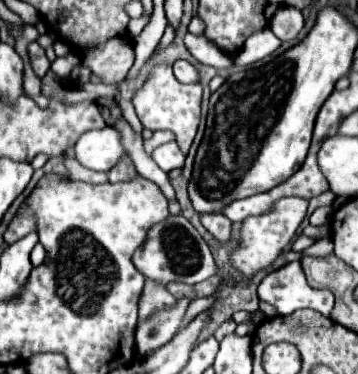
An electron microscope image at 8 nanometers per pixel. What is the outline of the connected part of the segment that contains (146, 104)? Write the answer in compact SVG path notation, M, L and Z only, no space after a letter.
M154 66L148 82L134 96L134 108L144 128L148 130L172 130L176 134L176 142L185 155L190 150L190 144L196 136L196 128L200 122L200 100L202 88L200 84L182 84L174 78L170 66Z

